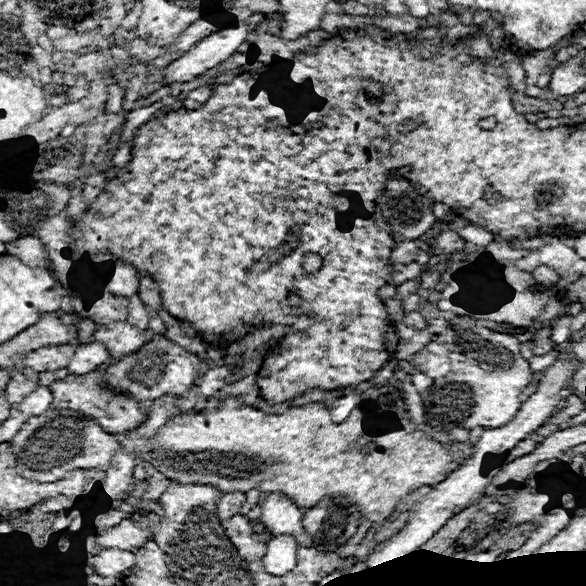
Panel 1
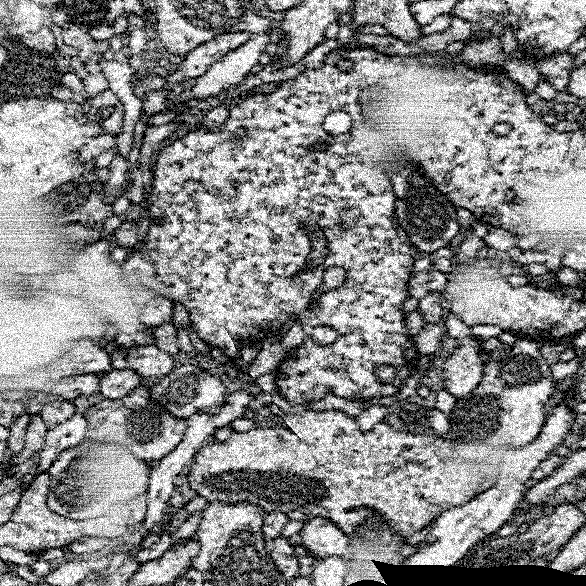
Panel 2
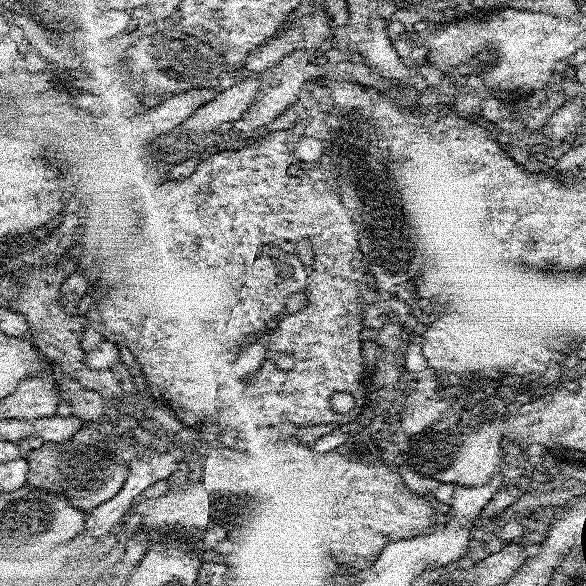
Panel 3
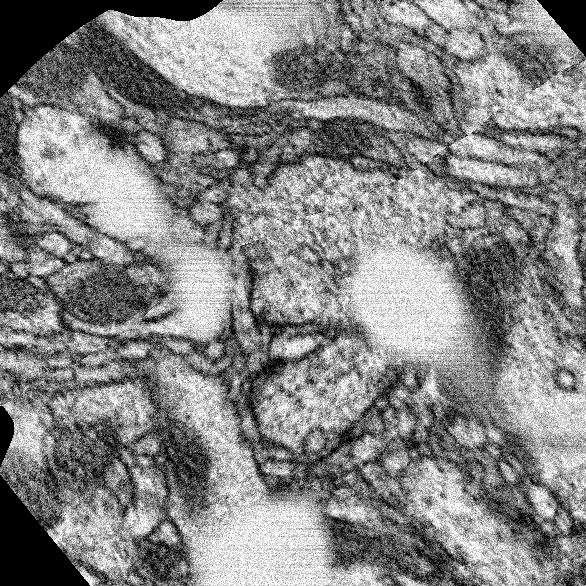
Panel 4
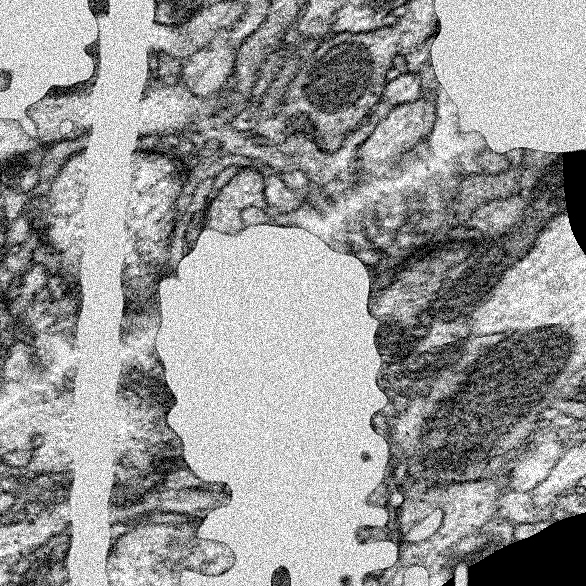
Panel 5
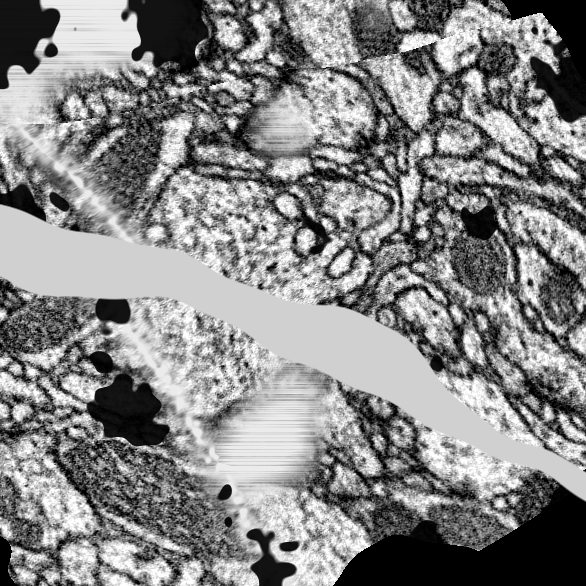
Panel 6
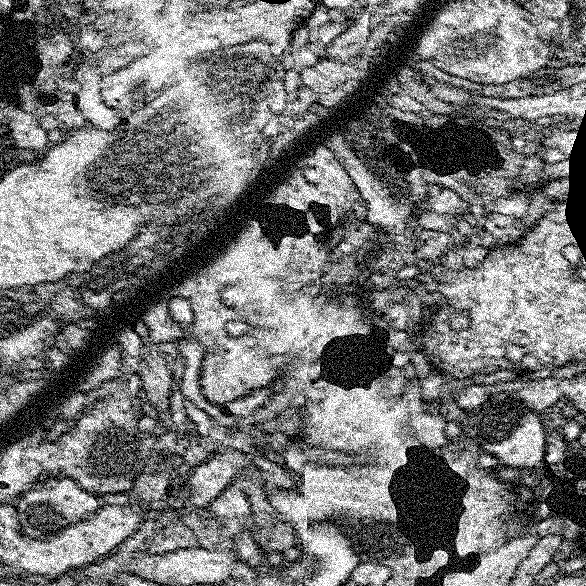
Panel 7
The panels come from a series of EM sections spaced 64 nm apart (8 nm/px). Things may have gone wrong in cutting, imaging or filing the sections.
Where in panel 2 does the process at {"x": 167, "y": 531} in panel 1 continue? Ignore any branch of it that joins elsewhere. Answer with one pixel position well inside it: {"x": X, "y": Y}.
{"x": 242, "y": 579}

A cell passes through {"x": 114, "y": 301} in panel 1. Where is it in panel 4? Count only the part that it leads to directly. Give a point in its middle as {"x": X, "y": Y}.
{"x": 189, "y": 140}

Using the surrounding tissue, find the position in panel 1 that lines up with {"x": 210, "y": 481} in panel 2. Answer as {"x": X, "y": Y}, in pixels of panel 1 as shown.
{"x": 172, "y": 459}

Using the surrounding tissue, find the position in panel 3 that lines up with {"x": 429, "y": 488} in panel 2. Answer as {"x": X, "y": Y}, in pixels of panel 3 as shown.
{"x": 377, "y": 519}

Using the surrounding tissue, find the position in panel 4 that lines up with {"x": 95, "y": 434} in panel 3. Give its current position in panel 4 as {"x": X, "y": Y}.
{"x": 145, "y": 277}

